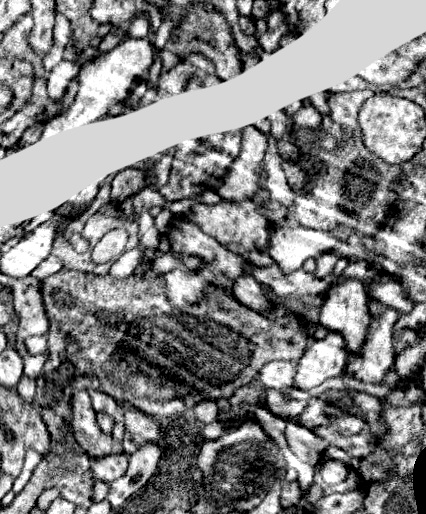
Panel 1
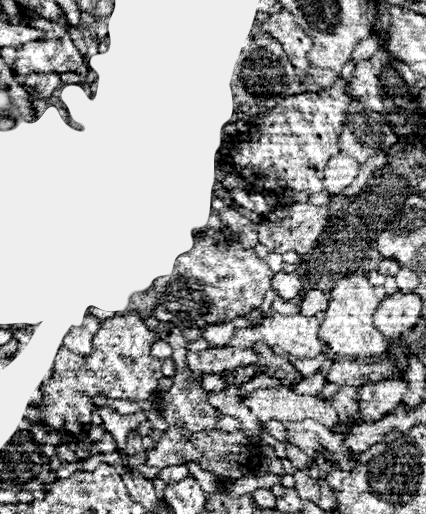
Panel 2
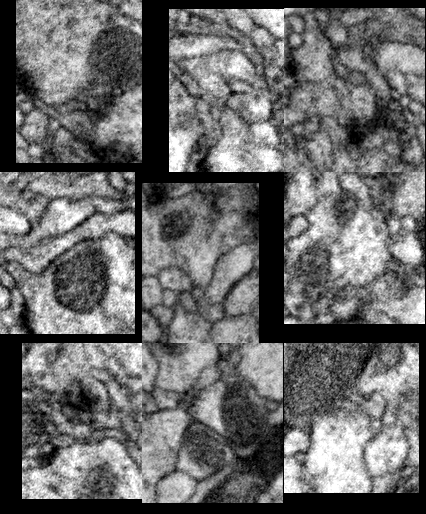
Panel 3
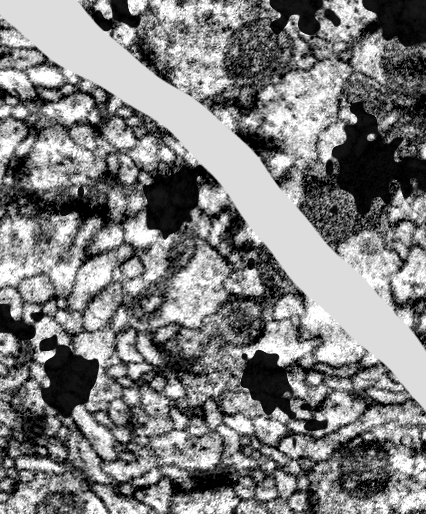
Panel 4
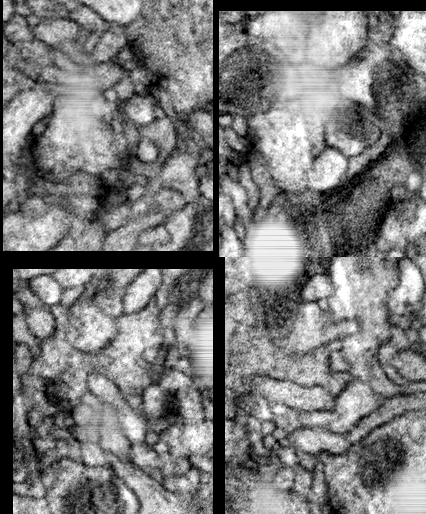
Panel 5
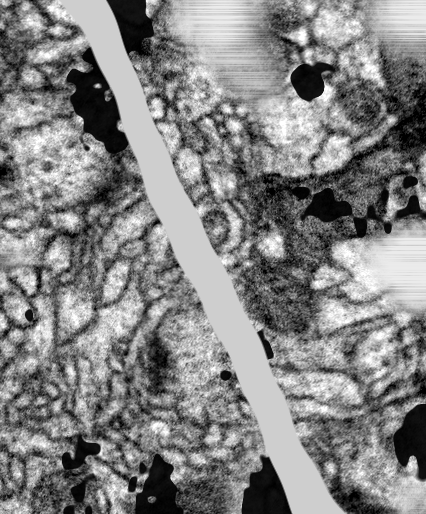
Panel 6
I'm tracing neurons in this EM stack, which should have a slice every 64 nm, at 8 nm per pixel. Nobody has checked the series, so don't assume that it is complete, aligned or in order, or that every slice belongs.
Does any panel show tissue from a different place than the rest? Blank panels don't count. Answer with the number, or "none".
1

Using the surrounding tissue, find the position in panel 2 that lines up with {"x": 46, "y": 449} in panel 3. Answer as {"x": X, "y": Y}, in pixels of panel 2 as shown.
{"x": 49, "y": 479}

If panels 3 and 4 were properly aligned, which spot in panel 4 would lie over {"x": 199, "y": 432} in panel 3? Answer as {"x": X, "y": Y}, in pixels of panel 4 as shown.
{"x": 360, "y": 83}

